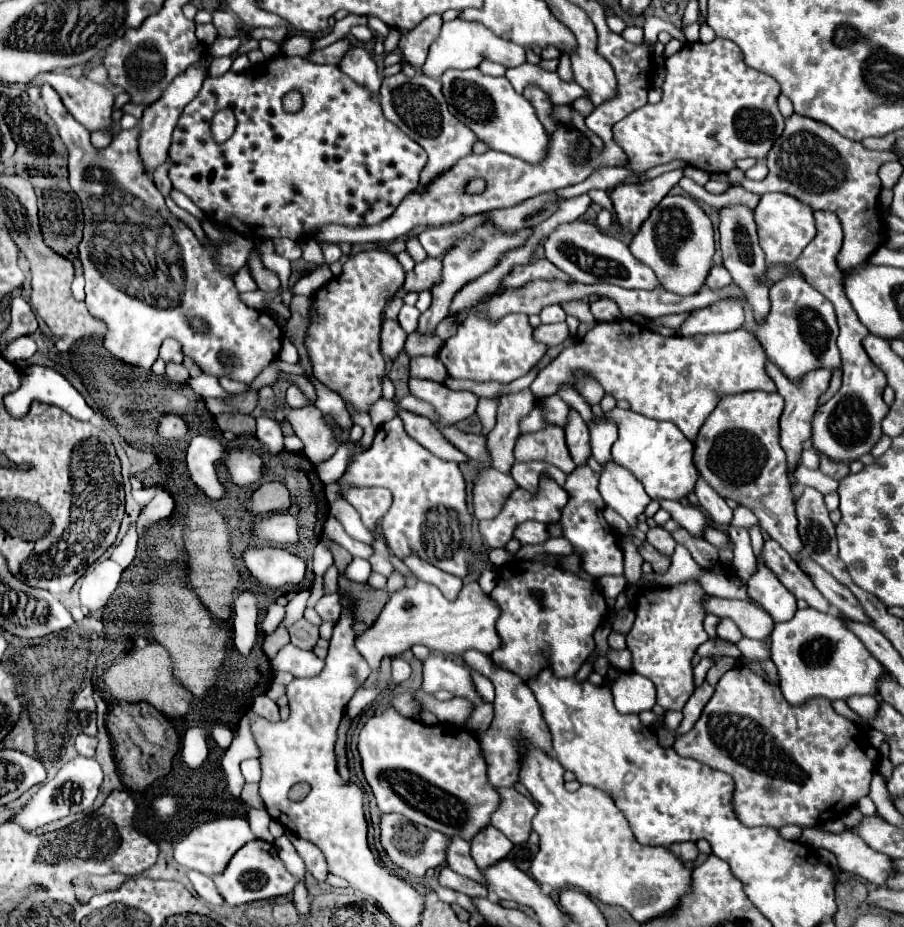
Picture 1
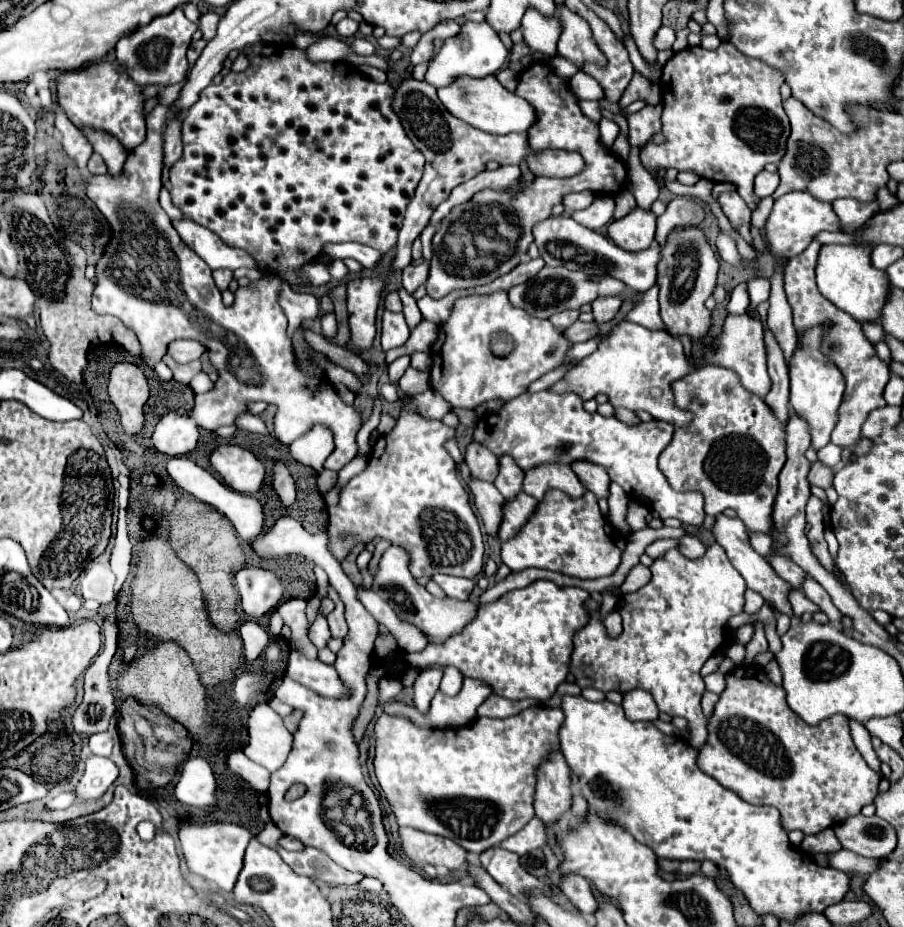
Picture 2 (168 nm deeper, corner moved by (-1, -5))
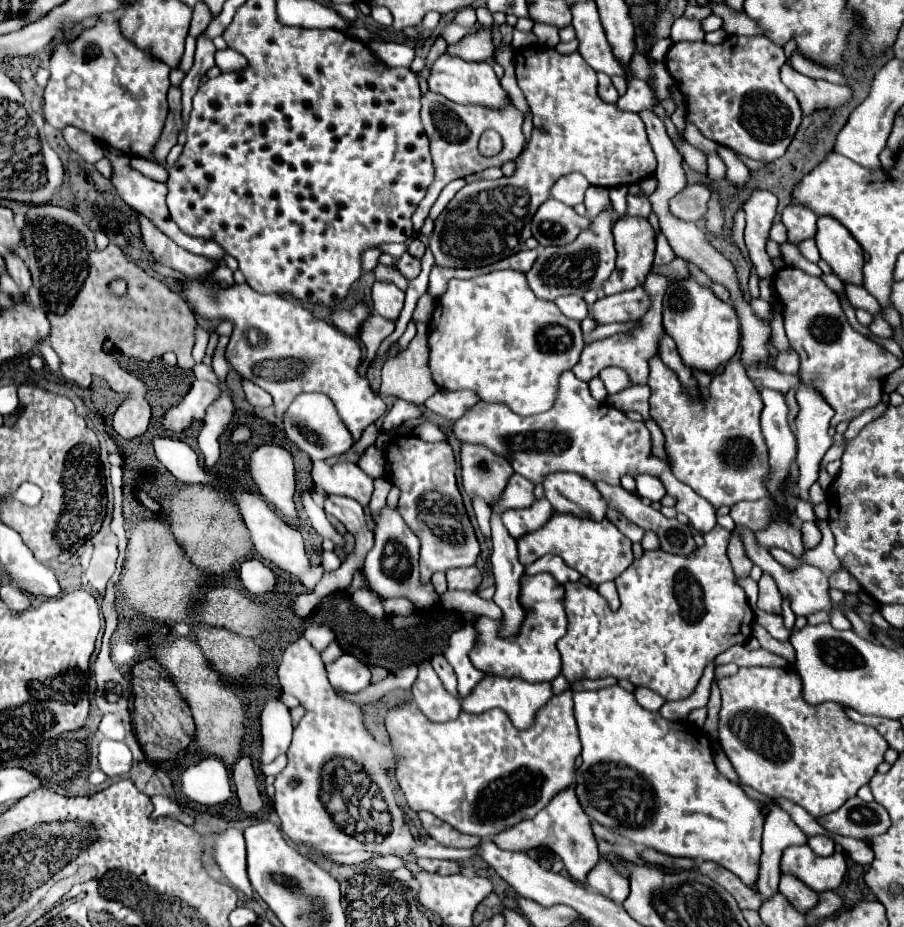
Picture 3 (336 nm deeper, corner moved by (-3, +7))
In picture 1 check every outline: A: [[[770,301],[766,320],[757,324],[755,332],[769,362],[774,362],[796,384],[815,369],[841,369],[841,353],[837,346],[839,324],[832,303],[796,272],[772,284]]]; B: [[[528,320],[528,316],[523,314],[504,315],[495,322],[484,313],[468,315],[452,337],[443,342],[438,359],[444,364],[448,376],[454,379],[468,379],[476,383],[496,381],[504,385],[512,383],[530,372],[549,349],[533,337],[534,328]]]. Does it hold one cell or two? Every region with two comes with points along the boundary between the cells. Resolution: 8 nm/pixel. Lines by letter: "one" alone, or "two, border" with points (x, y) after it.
A: one
B: one

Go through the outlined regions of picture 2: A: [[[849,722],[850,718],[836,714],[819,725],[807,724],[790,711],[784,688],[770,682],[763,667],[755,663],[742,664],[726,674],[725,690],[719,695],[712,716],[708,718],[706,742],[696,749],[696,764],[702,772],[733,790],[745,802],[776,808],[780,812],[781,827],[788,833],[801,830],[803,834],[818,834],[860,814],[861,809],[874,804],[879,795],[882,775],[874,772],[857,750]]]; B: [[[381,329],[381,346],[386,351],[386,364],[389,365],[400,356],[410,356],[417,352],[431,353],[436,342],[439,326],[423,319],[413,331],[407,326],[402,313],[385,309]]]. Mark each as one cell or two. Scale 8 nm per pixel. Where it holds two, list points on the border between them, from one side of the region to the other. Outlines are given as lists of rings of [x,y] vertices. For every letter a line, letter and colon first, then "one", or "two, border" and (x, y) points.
A: one
B: two, border (410, 331), (409, 338), (406, 341), (398, 347), (386, 351)

